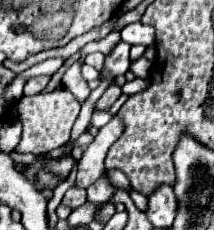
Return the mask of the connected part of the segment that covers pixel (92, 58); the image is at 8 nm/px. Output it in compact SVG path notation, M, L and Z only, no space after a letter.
M95 52L92 54L89 54L85 57L85 63L93 66L96 70L99 71L99 79L103 80L104 79L104 75L103 75L103 66L104 66L104 60L105 60L105 56L100 53L100 52Z

